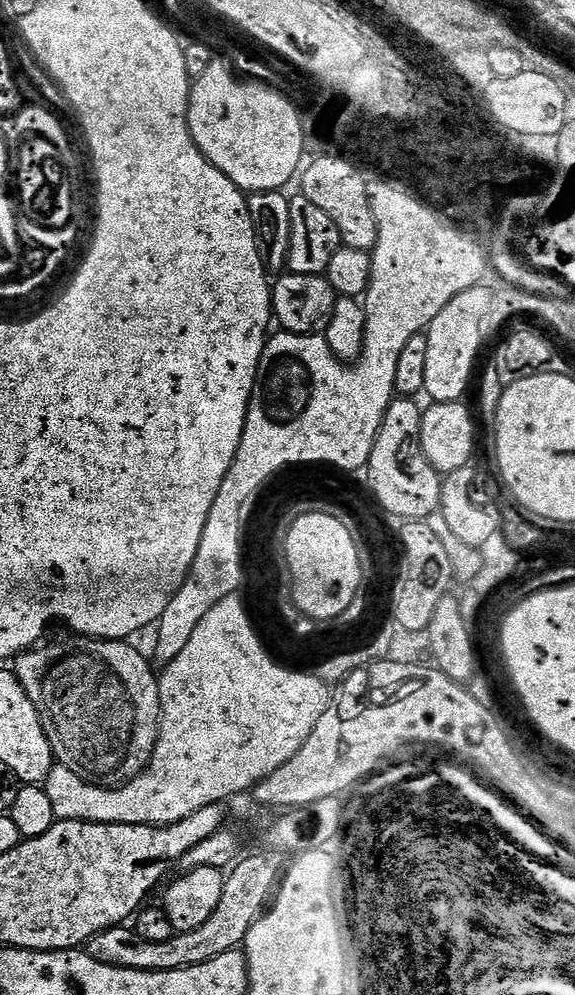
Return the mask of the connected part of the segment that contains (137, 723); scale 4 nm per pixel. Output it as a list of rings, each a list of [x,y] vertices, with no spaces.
[[[79,634],[71,637],[73,640],[64,640],[60,648],[37,647],[29,650],[15,661],[14,671],[22,682],[30,702],[34,702],[34,710],[38,710],[38,718],[44,727],[46,738],[52,747],[53,757],[63,767],[78,777],[79,780],[87,780],[101,788],[119,788],[121,784],[130,782],[138,774],[144,772],[144,768],[152,760],[152,755],[156,749],[156,743],[160,737],[160,682],[157,673],[152,673],[152,668],[148,665],[148,660],[136,648],[131,648],[131,643],[123,640],[94,640]]]

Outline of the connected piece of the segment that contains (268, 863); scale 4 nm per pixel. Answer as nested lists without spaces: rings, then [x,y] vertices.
[[[272,849],[260,850],[258,854],[245,855],[231,867],[227,873],[219,904],[206,922],[198,928],[188,932],[175,933],[172,938],[163,940],[160,943],[143,940],[135,931],[128,926],[109,928],[91,938],[86,946],[88,955],[104,965],[114,966],[120,969],[138,969],[143,972],[165,972],[166,970],[182,969],[186,966],[200,965],[209,961],[210,958],[217,957],[237,949],[243,945],[245,938],[249,934],[250,926],[258,920],[269,903],[271,894],[277,885],[281,872],[287,867],[287,853],[274,851]]]

